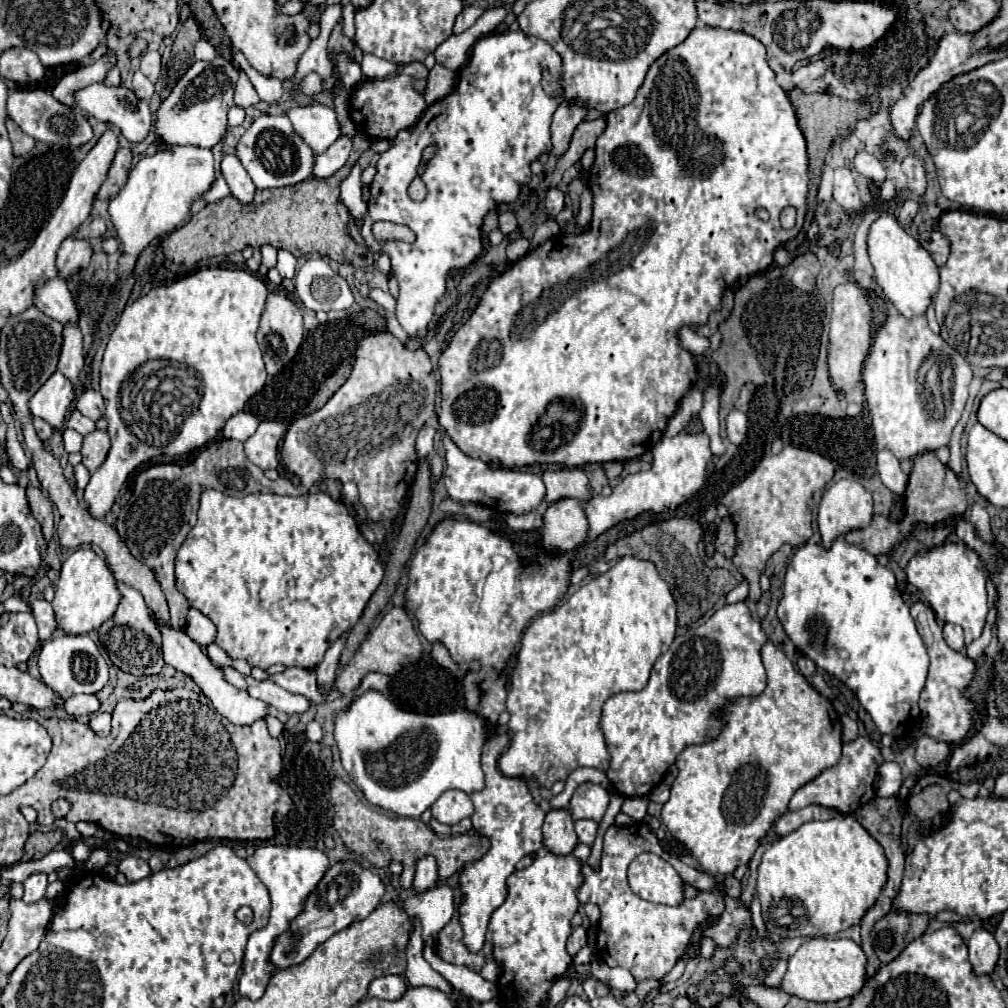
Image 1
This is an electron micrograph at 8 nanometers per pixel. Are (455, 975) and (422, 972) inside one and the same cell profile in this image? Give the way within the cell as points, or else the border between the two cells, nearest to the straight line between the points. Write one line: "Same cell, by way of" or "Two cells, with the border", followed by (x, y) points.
Two cells, with the border (425, 945), (423, 948), (424, 959), (432, 966), (434, 971), (440, 973), (450, 983), (453, 990)

